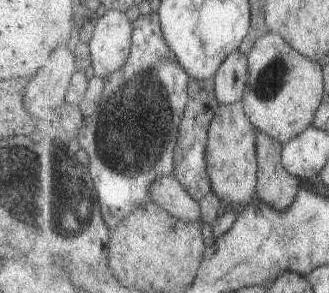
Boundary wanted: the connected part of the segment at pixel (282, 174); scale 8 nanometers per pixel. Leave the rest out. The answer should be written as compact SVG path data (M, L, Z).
M259 132L260 182L258 199L275 206L275 209L287 211L295 205L301 193L302 178L291 173L284 164L286 143L275 139L269 133Z

